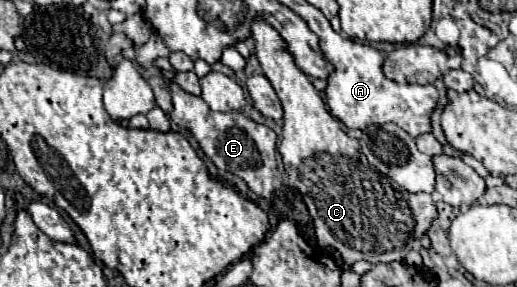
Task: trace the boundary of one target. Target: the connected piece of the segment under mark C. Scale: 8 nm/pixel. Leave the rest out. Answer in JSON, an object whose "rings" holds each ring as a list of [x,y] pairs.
{"rings":[[[255,20],[251,26],[251,34],[255,40],[257,48],[257,58],[263,66],[263,74],[269,78],[271,86],[275,88],[283,110],[285,110],[285,124],[283,124],[283,140],[279,146],[279,152],[283,156],[285,172],[289,178],[289,186],[295,188],[313,220],[313,228],[317,234],[317,242],[321,246],[333,246],[341,258],[345,260],[345,266],[351,266],[357,260],[365,260],[369,264],[379,264],[379,262],[395,262],[395,260],[405,260],[409,248],[409,242],[415,238],[421,238],[429,230],[433,220],[438,216],[437,209],[432,200],[431,194],[405,194],[405,202],[401,204],[391,204],[389,198],[385,196],[383,186],[379,184],[379,172],[365,162],[361,164],[361,154],[359,154],[359,142],[355,138],[349,138],[343,132],[341,122],[331,116],[327,110],[321,92],[311,84],[309,76],[305,76],[293,62],[291,54],[285,50],[287,44],[279,36],[277,30],[273,30],[269,24],[263,20]]]}

